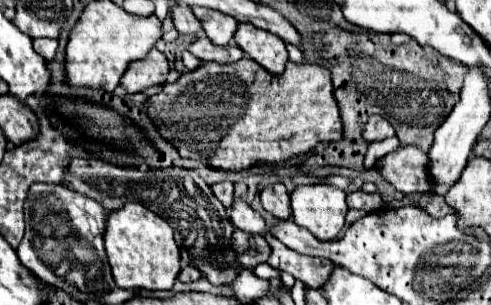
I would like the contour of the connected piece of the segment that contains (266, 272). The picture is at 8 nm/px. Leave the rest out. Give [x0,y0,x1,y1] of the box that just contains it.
[253,262,280,279]

